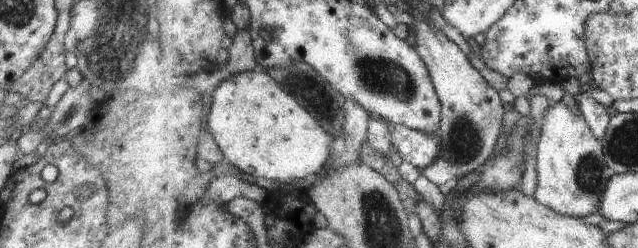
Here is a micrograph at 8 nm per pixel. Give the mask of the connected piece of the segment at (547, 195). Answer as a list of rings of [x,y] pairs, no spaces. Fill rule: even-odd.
[[[563,101],[550,107],[544,117],[538,142],[537,199],[561,213],[587,217],[601,209],[601,199],[616,172],[606,162],[604,142],[595,135],[585,115],[577,115]]]

